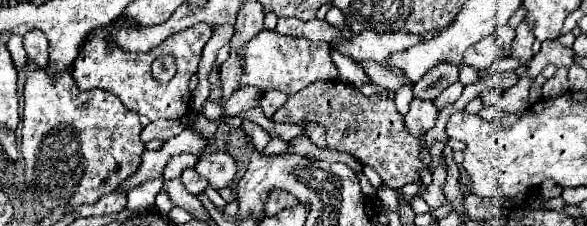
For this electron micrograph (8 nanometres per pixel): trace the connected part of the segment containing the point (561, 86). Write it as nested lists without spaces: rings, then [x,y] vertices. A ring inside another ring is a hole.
[[[558,68],[556,76],[552,80],[546,80],[546,84],[542,86],[542,94],[544,98],[556,98],[560,94],[568,92],[568,68]]]

